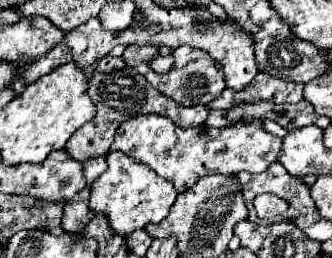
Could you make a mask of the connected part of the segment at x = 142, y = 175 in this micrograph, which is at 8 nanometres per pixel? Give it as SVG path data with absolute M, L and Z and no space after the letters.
M107 152L105 156L109 168L91 184L91 210L105 212L111 220L111 228L119 236L127 236L133 230L145 228L147 224L161 222L167 214L171 204L177 198L177 192L169 180L163 180L147 164L131 160L123 156L123 152Z

